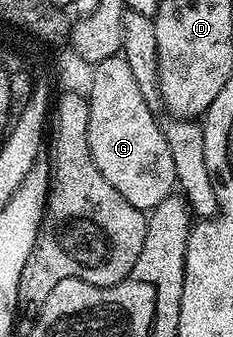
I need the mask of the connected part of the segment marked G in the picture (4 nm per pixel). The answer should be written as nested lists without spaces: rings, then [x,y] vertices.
[[[117,54],[94,65],[93,81],[88,92],[90,110],[90,154],[102,178],[130,202],[130,206],[151,210],[177,187],[174,158],[166,146],[161,121],[156,121],[153,105],[142,98],[130,62]]]

